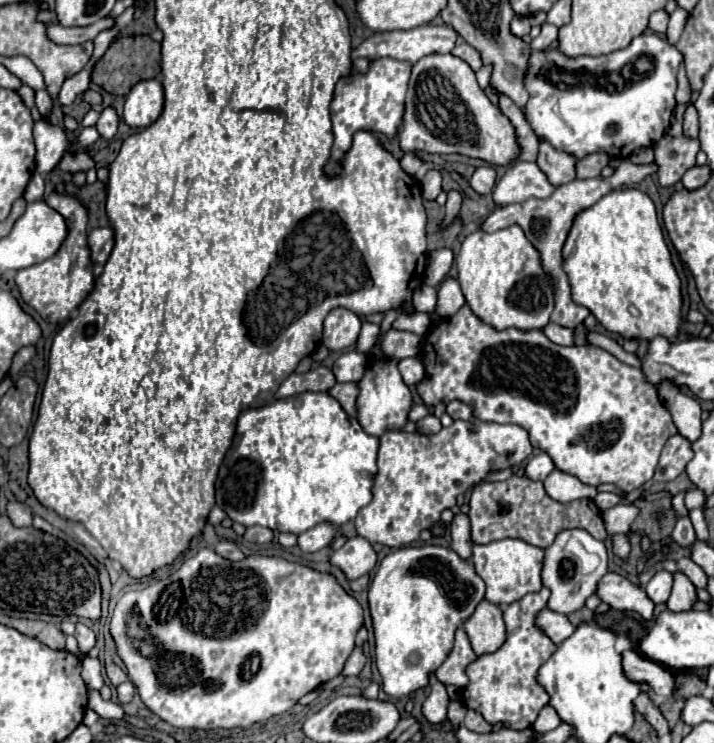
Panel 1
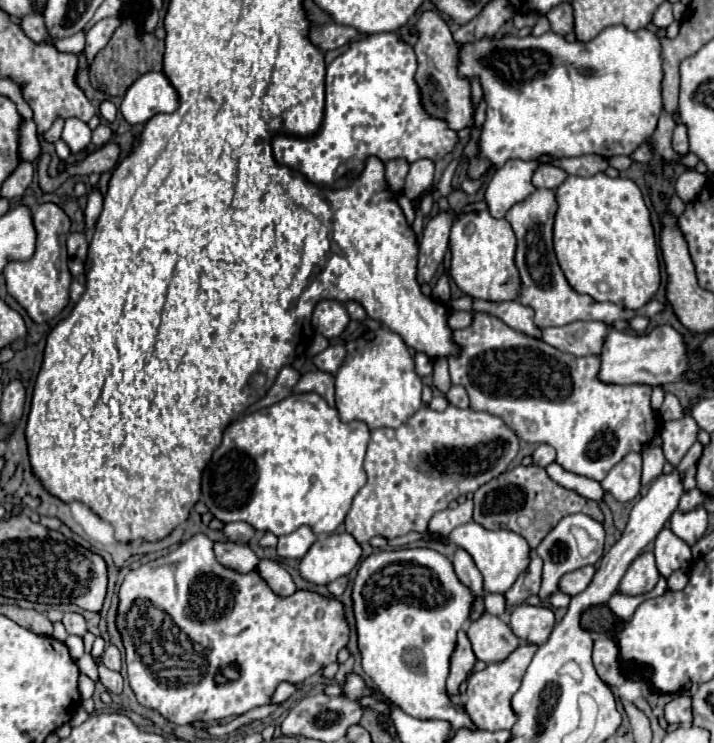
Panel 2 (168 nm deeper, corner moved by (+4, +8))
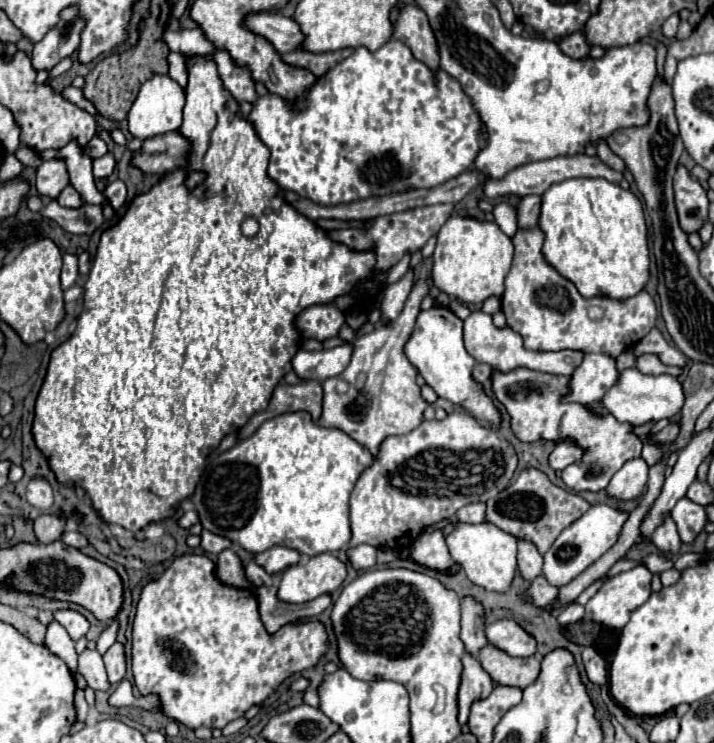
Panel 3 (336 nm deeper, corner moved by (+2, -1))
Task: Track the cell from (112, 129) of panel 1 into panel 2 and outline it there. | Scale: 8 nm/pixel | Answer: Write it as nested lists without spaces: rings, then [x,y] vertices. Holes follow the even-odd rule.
[[[101,123],[95,131],[93,131],[93,139],[91,139],[91,143],[93,143],[93,147],[103,147],[105,143],[109,143],[111,141],[111,129],[109,129],[109,125],[107,123]]]

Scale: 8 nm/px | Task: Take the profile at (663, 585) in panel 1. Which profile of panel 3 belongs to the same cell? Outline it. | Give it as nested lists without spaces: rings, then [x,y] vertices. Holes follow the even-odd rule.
[[[639,564],[605,582],[587,602],[587,610],[591,610],[593,620],[621,630],[629,622],[631,612],[635,612],[651,596],[651,578],[651,570]]]

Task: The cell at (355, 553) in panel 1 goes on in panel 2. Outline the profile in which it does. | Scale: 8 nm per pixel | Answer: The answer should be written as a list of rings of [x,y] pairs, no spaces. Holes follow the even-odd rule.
[[[347,533],[319,537],[299,561],[299,575],[315,585],[327,585],[349,575],[361,559],[359,543]]]

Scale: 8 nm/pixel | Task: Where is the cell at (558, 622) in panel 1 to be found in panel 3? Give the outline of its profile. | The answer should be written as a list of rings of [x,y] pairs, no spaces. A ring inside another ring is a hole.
[[[497,620],[485,628],[487,640],[511,656],[535,656],[537,640],[515,620]]]

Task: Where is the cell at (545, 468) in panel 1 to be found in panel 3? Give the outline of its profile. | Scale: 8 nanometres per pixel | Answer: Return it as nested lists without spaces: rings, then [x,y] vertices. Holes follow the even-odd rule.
[[[559,442],[559,444],[553,448],[553,452],[549,454],[549,466],[551,466],[553,470],[563,470],[563,468],[569,466],[571,462],[579,460],[581,454],[583,454],[583,452],[579,450],[579,446],[567,444],[567,442]]]

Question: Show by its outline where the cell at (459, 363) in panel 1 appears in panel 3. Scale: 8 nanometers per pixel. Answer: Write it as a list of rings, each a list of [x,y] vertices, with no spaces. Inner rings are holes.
[[[491,368],[491,394],[493,398],[507,410],[511,416],[511,430],[521,442],[539,442],[539,440],[553,440],[553,442],[571,442],[583,450],[581,460],[569,464],[561,476],[565,480],[565,486],[581,492],[581,490],[591,490],[591,492],[601,492],[609,484],[611,476],[631,458],[641,456],[643,442],[635,436],[633,426],[627,422],[619,422],[613,414],[597,414],[589,410],[583,404],[567,404],[563,402],[565,396],[571,394],[569,388],[571,376],[559,376],[559,374],[549,374],[549,372],[539,372],[539,370],[529,370],[529,368],[515,368],[509,372]]]

